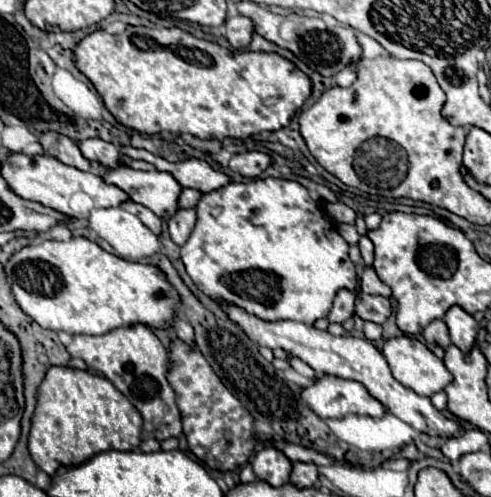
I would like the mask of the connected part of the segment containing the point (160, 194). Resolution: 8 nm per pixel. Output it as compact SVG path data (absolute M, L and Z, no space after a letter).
M130 166L102 168L100 176L106 184L114 184L124 190L134 202L150 208L156 216L168 220L178 208L178 196L182 186L168 172L142 172Z

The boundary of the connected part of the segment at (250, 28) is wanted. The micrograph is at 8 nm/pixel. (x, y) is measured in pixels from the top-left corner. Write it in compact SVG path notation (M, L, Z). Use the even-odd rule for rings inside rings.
M246 16L226 18L224 28L226 28L226 38L232 44L232 48L242 50L250 44L250 38L252 38L252 32L254 32L254 24L252 24L250 18L246 18Z

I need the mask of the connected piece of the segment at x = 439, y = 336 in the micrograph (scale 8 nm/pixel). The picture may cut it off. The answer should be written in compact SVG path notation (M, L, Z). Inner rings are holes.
M432 320L432 322L424 328L422 336L424 336L426 342L434 342L434 344L438 344L438 346L442 346L442 348L450 346L448 328L446 328L446 324L444 324L442 320Z

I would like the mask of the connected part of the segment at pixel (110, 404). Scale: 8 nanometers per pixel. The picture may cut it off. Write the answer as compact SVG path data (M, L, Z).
M54 366L38 388L38 406L32 418L28 450L48 476L62 466L82 466L104 450L136 450L142 442L142 416L104 376Z

